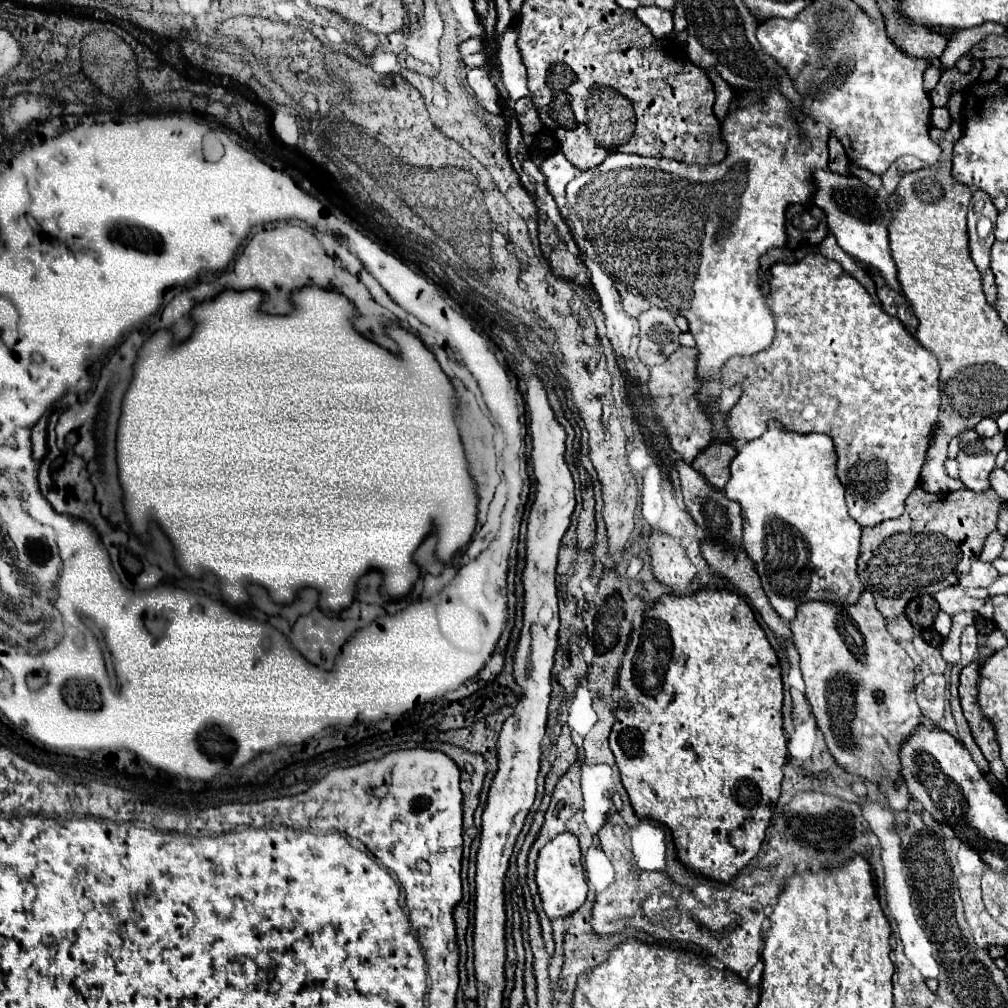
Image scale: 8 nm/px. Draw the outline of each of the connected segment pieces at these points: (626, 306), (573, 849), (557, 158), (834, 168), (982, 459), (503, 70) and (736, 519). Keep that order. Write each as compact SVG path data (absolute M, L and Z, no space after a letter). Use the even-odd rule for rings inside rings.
M627 294L627 296L623 298L623 310L625 310L631 318L637 318L641 312L645 312L645 310L649 310L649 308L651 308L651 304L649 304L645 298L641 298L641 296Z
M559 834L551 842L547 842L545 848L541 848L537 858L537 870L535 870L535 882L541 896L541 904L549 920L569 916L573 914L587 898L587 882L581 866L581 852L579 842L571 834Z
M557 152L553 156L549 156L547 160L541 162L541 172L547 178L547 188L551 192L551 196L555 198L557 206L561 208L561 214L567 216L567 208L565 208L565 186L575 178L577 168L563 156L563 152Z
M835 136L829 138L829 170L831 172L839 172L839 174L849 174L847 170L847 156L843 146L839 144L839 140Z
M975 430L961 434L959 442L959 476L965 488L985 492L991 488L989 474L995 468L997 452L1005 446L1005 436L999 432L993 438L979 438Z
M509 28L497 44L497 60L499 60L499 74L501 82L505 84L507 90L507 102L513 106L519 98L529 96L527 88L527 72L523 62L519 60L519 50L517 50L517 30Z
M681 460L675 462L677 474L679 474L679 484L681 484L681 494L687 506L687 512L695 520L697 526L703 528L703 538L725 546L725 548L741 548L741 530L743 530L743 518L741 518L741 508L739 504L731 502L725 498L723 492L711 488L707 482L703 482L703 476L699 476L689 464L681 464Z

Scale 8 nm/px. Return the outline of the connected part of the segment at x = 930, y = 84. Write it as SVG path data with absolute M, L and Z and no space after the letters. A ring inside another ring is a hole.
M933 64L927 66L927 70L925 70L925 74L923 74L923 82L925 82L925 90L927 90L927 92L931 92L931 90L935 88L935 84L937 84L937 80L939 80L939 74L941 74L939 66L937 66L937 68L935 68Z

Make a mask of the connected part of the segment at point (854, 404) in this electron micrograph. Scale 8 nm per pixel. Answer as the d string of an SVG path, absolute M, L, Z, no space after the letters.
M809 254L797 264L775 264L771 268L771 282L769 284L771 284L771 294L767 296L767 306L769 306L773 320L775 320L775 338L773 338L771 346L757 352L755 356L747 356L747 360L735 358L723 366L723 384L739 384L741 382L745 386L745 392L743 392L739 404L735 404L735 408L731 408L731 418L727 420L731 434L737 440L759 438L767 430L767 422L771 422L771 420L783 424L783 428L787 432L827 434L835 444L837 476L839 476L841 484L845 486L845 502L849 508L849 516L863 528L867 528L867 526L871 528L883 520L901 516L905 498L919 486L919 472L925 462L931 432L933 432L933 426L935 426L937 414L939 414L941 392L939 392L939 382L937 382L939 362L937 362L935 354L929 352L927 348L923 348L919 342L915 342L915 338L899 322L899 318L889 316L881 308L881 304L875 302L873 296L855 278L851 278L847 272L843 272L843 268L839 268L839 264L835 264L833 260L823 260L823 256L819 256L819 254Z

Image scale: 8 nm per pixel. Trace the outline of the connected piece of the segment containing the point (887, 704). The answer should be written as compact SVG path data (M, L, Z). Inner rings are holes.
M865 592L861 594L859 602L853 604L853 606L833 606L833 604L825 604L825 602L807 602L807 604L801 604L797 608L797 616L795 620L789 624L791 626L791 632L793 632L793 642L795 642L795 648L799 652L799 658L801 658L801 674L803 674L803 680L805 680L805 698L809 700L811 704L811 712L815 716L815 722L817 722L817 728L823 732L825 736L825 744L827 744L827 750L829 754L835 758L837 766L843 768L845 772L849 774L855 774L859 778L863 778L865 782L873 782L873 784L881 784L883 780L893 780L897 786L905 786L905 778L901 774L901 760L899 760L899 750L903 746L905 740L909 740L915 732L917 726L921 726L921 720L923 720L923 714L915 702L915 670L913 670L913 660L909 658L909 654L893 640L893 636L887 632L885 628L885 618L881 616L881 612L875 608L875 600L873 600L873 594L871 592Z

